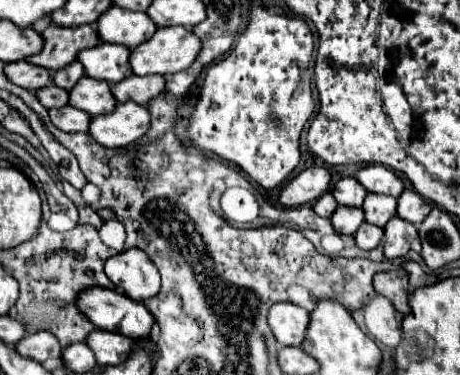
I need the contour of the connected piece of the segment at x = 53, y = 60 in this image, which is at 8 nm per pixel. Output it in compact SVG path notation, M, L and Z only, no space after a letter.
M49 25L43 31L43 39L45 39L43 53L29 57L27 61L33 65L41 65L49 71L59 71L67 67L71 61L77 59L77 55L83 49L99 45L99 35L91 25L81 27Z

